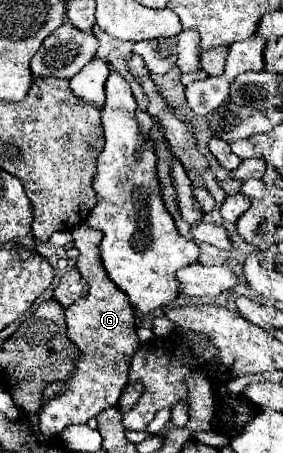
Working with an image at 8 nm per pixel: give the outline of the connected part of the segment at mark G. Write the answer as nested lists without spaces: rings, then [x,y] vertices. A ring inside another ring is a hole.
[[[82,223],[74,227],[74,231],[70,233],[76,249],[80,251],[80,257],[76,259],[76,267],[82,279],[88,283],[90,291],[86,297],[66,307],[68,337],[78,347],[80,357],[76,361],[74,373],[66,379],[66,391],[42,407],[40,431],[48,435],[56,435],[70,425],[88,423],[88,419],[96,417],[100,411],[116,405],[122,389],[128,385],[130,359],[134,357],[136,349],[140,349],[134,309],[128,301],[128,295],[118,287],[114,287],[114,281],[110,281],[100,261],[102,231],[90,229],[86,223]]]

